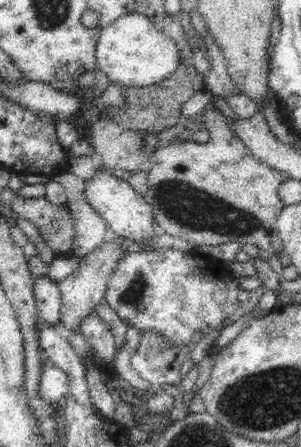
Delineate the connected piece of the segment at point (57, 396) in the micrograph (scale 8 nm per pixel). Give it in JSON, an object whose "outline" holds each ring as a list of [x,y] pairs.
{"outline":[[[46,362],[42,370],[38,396],[43,403],[57,409],[57,403],[66,397],[69,389],[67,374],[50,362]]]}

